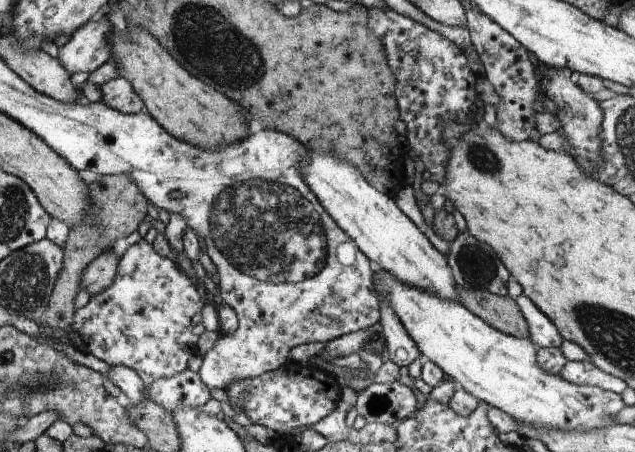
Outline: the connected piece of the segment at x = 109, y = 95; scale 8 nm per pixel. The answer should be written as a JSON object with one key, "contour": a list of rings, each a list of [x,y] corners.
{"contour":[[[118,77],[107,81],[100,89],[104,99],[102,103],[122,113],[135,114],[145,109],[144,100],[126,78]]]}

